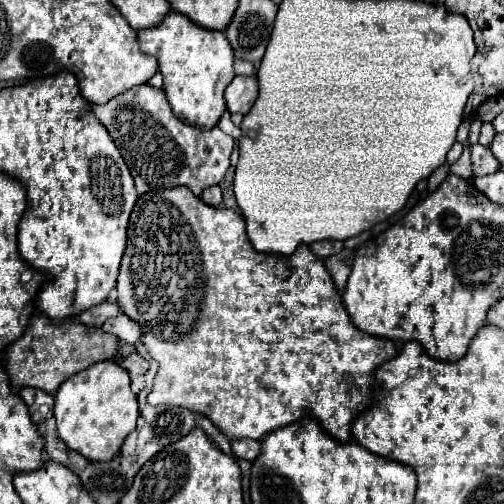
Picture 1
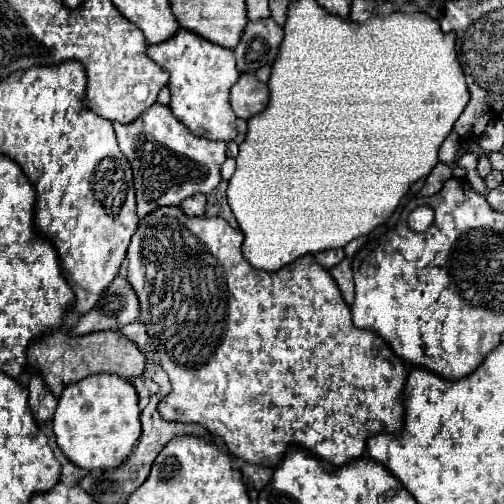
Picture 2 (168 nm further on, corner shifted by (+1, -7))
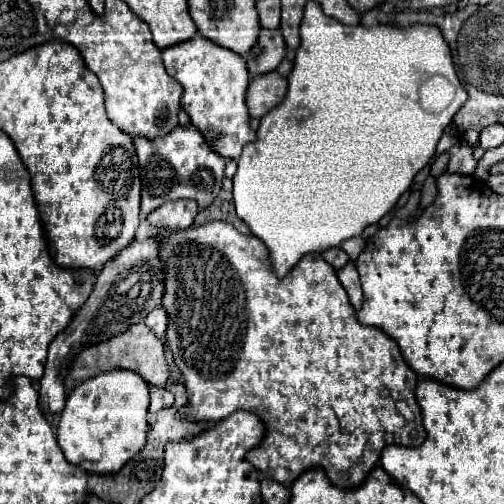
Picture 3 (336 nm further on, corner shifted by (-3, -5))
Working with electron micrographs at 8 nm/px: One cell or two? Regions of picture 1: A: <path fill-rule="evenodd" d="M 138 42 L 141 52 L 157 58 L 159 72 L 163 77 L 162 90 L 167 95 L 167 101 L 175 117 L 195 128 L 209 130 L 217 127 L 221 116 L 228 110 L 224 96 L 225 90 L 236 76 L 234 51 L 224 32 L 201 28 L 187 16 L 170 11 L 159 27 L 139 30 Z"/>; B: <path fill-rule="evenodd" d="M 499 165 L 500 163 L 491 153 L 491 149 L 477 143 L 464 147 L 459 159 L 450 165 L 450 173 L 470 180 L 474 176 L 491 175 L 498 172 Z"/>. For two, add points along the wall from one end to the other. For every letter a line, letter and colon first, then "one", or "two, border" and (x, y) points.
A: one
B: two, border (470, 147), (469, 152), (474, 175)

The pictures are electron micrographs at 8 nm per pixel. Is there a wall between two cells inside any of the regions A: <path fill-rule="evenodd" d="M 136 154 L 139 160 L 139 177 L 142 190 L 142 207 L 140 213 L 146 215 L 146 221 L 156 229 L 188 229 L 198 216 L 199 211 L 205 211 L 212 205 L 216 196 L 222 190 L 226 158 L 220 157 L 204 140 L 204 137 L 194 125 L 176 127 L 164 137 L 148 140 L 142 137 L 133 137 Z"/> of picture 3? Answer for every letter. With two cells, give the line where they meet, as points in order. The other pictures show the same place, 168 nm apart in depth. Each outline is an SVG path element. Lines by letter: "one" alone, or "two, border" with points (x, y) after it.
A: two, border (199, 210), (192, 199), (178, 198), (158, 206), (146, 215)

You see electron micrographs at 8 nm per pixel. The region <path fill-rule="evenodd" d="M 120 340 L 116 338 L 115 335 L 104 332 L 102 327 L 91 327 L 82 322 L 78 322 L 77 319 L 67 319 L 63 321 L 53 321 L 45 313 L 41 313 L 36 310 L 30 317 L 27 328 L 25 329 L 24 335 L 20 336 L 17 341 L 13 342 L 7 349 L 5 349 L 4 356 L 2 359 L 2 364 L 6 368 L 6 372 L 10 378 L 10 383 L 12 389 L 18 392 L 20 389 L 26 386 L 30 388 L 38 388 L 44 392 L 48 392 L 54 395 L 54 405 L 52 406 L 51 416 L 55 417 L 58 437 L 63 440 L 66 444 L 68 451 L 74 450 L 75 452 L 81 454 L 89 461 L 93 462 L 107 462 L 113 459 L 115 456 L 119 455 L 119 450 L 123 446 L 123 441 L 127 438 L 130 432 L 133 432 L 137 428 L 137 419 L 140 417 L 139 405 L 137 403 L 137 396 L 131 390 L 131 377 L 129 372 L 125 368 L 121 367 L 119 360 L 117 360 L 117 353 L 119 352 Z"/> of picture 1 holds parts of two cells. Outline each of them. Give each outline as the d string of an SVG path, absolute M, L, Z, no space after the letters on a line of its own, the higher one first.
M36 310L30 317L24 335L5 349L2 364L10 378L12 389L18 392L26 386L56 395L60 384L96 362L117 360L120 340L104 332L102 327L91 327L77 319L53 321Z
M104 360L72 374L60 384L54 395L51 416L57 421L58 437L66 444L68 451L74 450L93 462L107 462L119 455L123 441L130 432L136 430L137 419L140 417L137 396L131 390L130 378L129 372L121 367L119 360Z

